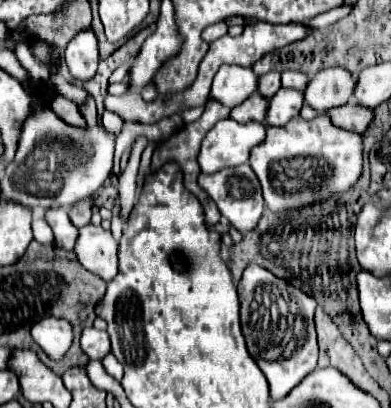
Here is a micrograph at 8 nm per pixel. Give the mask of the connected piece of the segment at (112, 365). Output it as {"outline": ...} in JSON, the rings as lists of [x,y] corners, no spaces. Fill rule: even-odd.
{"outline":[[[108,354],[108,356],[102,360],[102,364],[104,364],[104,368],[108,370],[108,374],[112,374],[116,380],[122,380],[122,364],[120,364],[112,354]]]}

